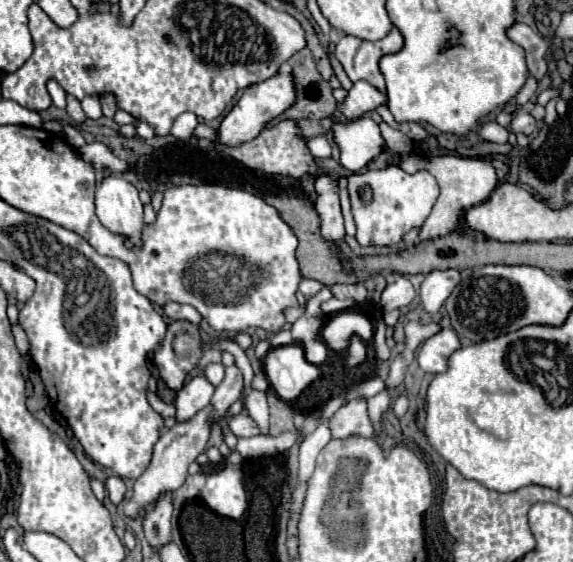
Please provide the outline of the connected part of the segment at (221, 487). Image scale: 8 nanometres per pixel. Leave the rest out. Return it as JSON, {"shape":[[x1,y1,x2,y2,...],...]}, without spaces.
{"shape":[[226,461,216,473,206,477,202,497,210,509,232,519,240,519,248,507,242,465]]}

